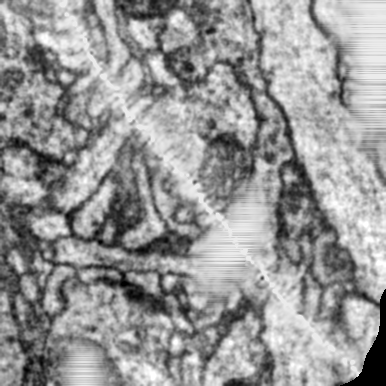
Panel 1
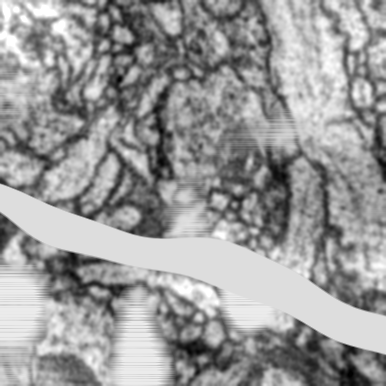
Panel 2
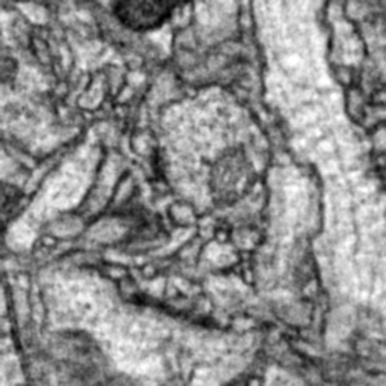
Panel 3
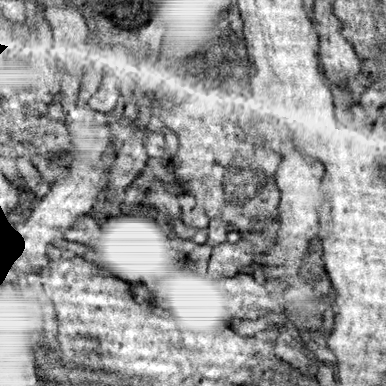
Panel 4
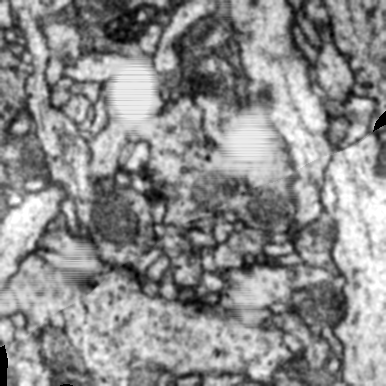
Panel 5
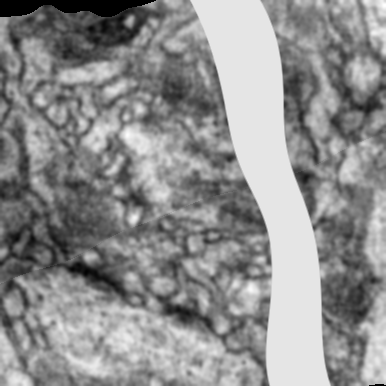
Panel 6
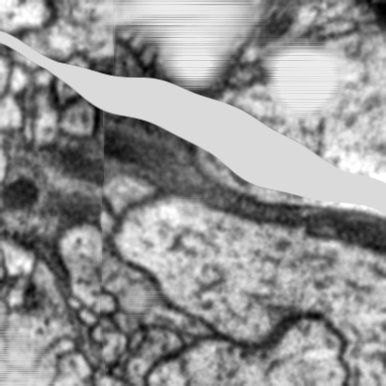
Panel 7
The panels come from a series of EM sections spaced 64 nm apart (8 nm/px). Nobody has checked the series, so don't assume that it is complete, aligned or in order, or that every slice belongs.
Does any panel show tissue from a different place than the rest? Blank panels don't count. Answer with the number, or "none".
7

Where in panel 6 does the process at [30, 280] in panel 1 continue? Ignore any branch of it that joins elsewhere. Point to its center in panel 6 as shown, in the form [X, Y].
[21, 332]

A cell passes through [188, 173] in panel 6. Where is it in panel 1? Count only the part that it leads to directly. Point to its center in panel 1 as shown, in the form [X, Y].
[202, 134]

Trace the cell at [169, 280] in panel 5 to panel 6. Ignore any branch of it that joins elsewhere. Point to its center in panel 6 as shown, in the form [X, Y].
[153, 302]

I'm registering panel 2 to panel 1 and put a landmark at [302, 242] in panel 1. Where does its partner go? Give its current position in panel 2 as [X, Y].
[314, 230]

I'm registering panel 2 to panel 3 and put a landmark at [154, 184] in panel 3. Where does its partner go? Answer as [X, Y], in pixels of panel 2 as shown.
[158, 173]

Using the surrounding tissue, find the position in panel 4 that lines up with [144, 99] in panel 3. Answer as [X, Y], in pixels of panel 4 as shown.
[156, 98]

